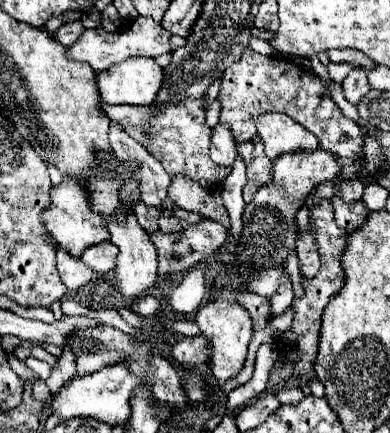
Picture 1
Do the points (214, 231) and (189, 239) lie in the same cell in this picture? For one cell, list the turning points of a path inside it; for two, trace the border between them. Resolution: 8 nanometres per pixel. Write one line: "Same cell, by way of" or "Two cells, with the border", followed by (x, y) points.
Same cell, by way of (205, 227)

